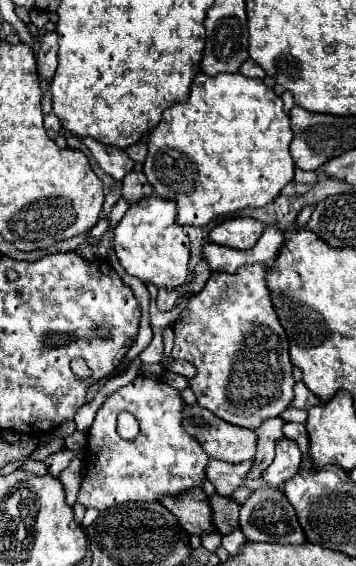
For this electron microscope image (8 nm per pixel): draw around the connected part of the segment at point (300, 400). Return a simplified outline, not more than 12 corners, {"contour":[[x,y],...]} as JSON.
{"contour":[[295,383],[293,407],[311,409],[323,403],[305,383]]}

